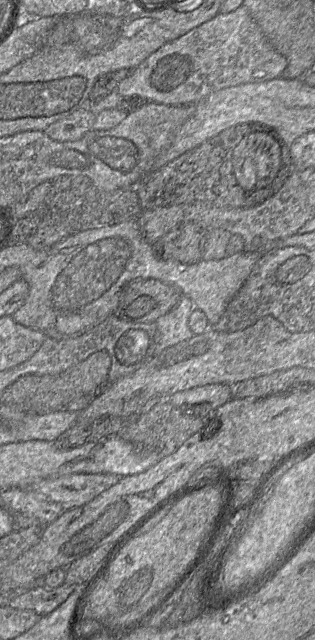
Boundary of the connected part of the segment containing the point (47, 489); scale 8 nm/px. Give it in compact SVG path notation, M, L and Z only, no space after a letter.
M72 473L43 479L29 489L69 510L91 501L119 479L120 476L111 473Z

